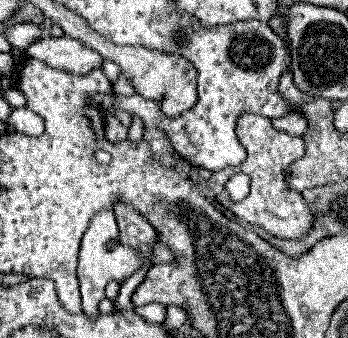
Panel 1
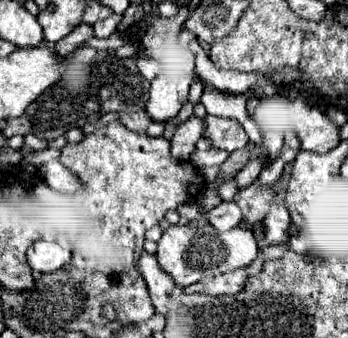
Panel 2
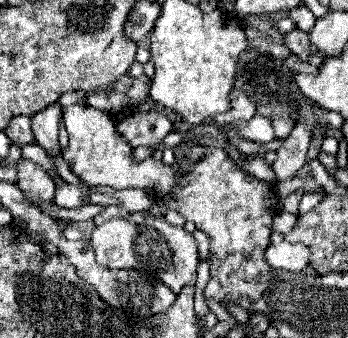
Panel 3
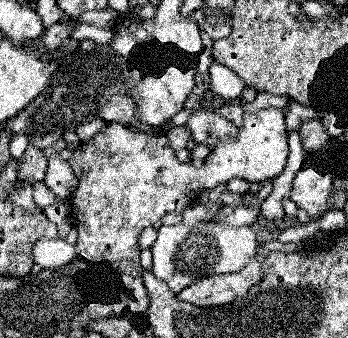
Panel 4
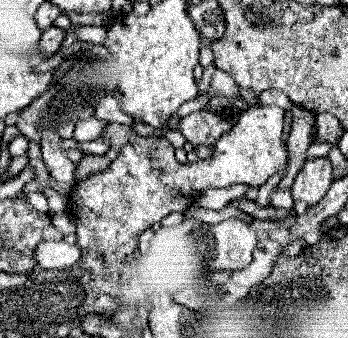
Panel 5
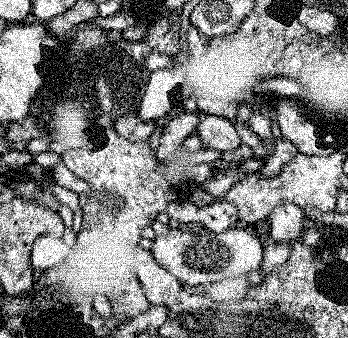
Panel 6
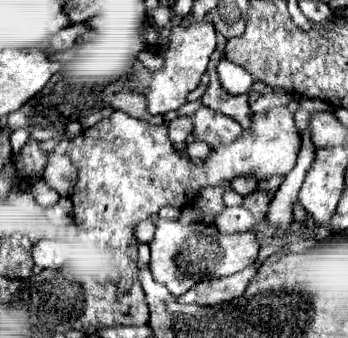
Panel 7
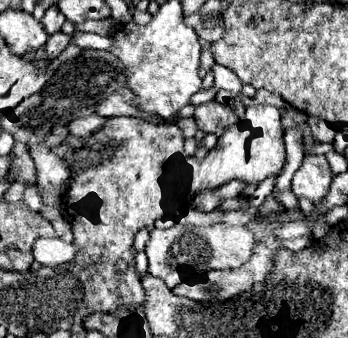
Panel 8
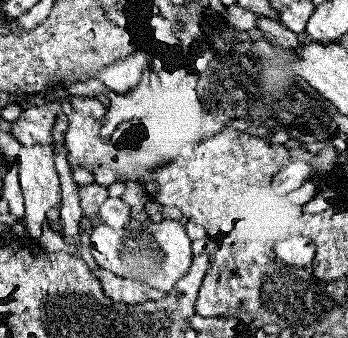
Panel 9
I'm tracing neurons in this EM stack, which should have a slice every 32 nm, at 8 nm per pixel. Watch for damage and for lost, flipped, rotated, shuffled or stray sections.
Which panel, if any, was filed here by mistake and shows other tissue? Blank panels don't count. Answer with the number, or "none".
1

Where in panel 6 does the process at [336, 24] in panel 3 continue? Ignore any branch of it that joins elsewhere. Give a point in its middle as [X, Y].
[7, 1]

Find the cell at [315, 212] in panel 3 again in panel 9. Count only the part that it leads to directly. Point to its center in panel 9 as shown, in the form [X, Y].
[339, 231]

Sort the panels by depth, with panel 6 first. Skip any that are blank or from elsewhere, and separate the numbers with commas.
6, 2, 9, 7, 4, 8, 5, 3

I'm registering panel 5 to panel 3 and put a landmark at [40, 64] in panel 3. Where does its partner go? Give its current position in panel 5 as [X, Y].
[307, 64]

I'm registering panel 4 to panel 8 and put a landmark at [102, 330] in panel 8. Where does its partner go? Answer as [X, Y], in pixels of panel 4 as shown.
[104, 334]

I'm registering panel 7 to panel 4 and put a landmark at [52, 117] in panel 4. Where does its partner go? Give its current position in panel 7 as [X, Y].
[54, 110]

